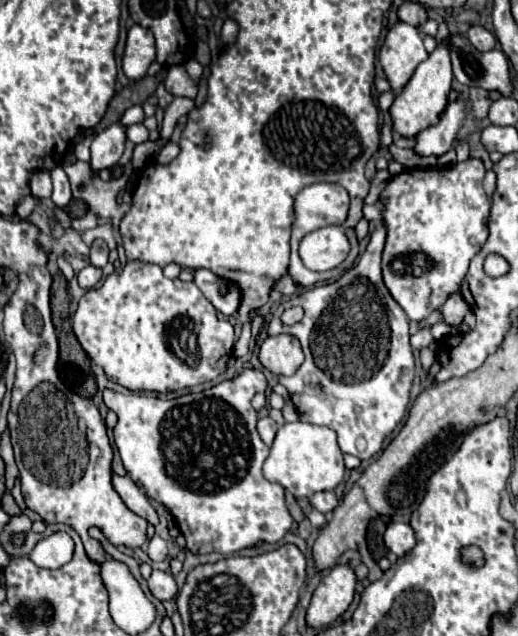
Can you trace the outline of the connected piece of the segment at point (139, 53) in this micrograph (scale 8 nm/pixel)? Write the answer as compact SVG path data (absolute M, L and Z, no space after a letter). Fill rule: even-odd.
M131 27L123 55L123 71L129 79L143 79L155 61L155 37L143 27Z

